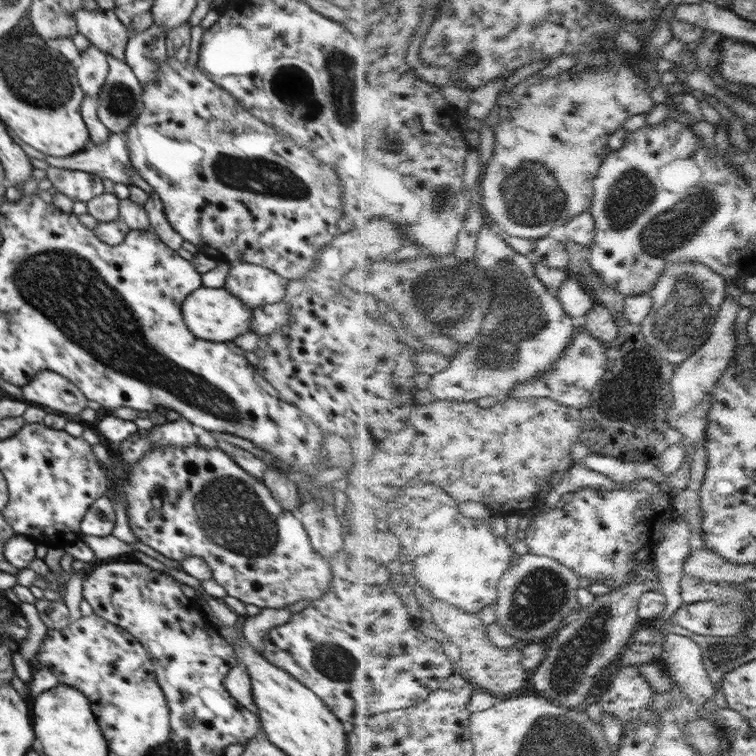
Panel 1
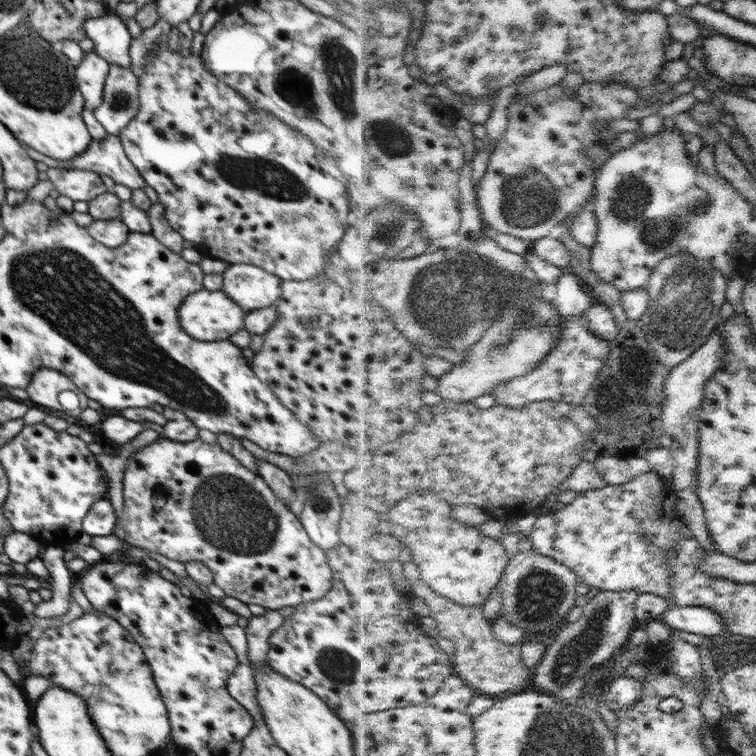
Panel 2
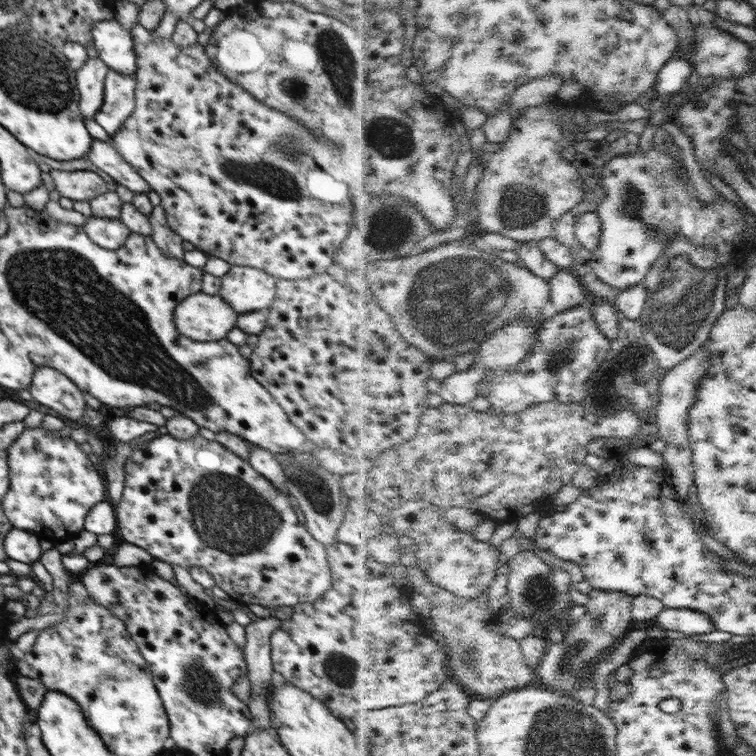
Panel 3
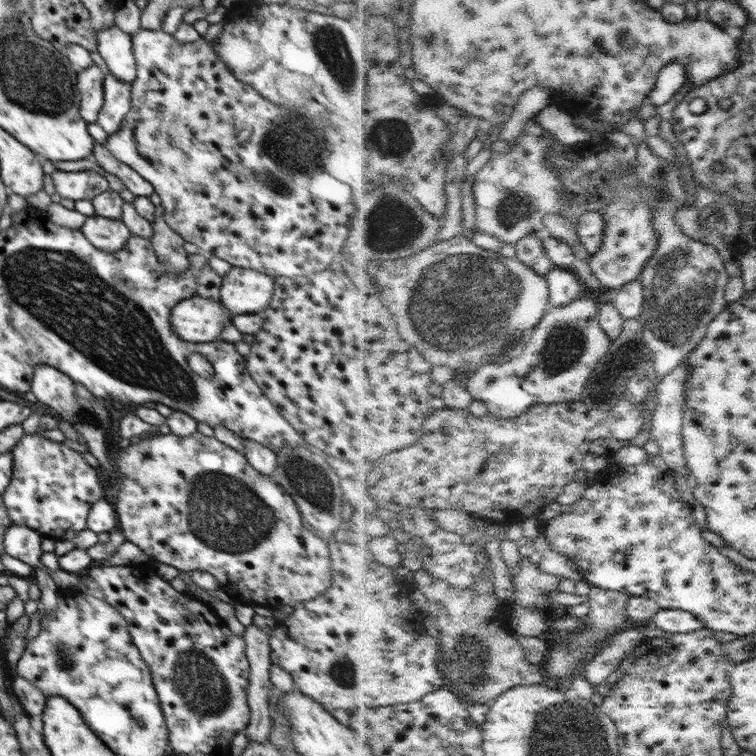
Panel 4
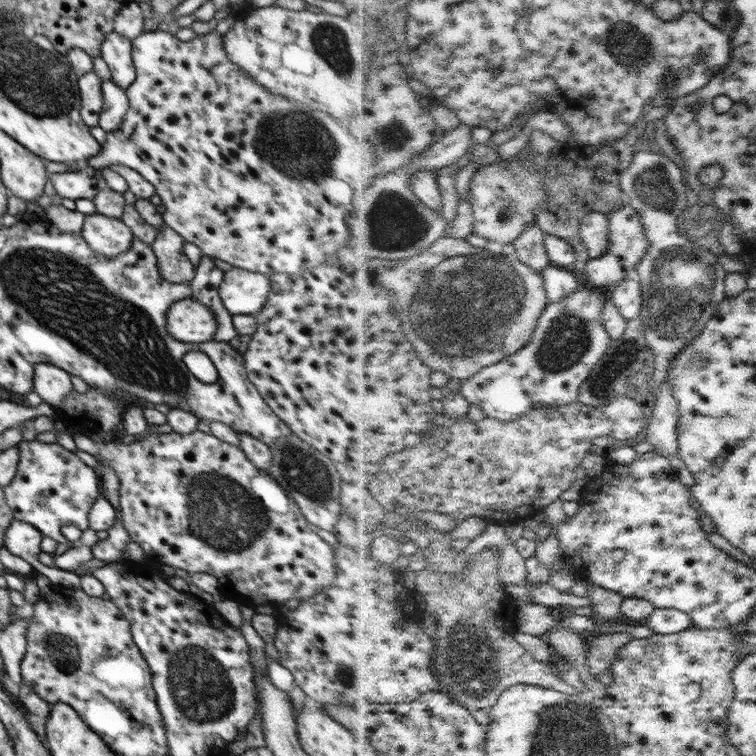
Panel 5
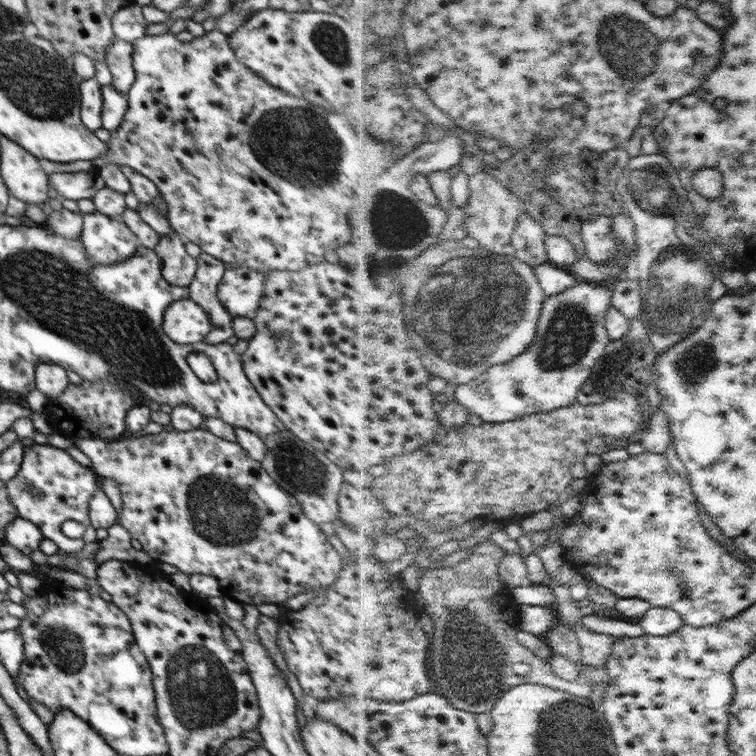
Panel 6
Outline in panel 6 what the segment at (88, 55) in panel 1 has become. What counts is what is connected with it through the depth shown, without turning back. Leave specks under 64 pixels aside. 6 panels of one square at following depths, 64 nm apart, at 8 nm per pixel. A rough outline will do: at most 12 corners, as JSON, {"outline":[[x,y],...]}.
{"outline":[[96,78],[79,82],[81,117],[92,133],[102,127]]}

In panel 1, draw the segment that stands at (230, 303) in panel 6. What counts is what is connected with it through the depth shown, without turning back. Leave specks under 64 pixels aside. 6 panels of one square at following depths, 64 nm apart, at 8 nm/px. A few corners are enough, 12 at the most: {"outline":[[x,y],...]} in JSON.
{"outline":[[231,264],[223,287],[255,309],[284,300],[288,282],[263,266]]}

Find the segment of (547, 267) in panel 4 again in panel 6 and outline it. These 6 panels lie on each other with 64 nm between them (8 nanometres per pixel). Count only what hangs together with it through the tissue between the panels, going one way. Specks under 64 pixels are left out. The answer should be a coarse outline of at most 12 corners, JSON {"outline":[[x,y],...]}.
{"outline":[[519,219],[512,242],[532,266],[550,262],[544,224]]}

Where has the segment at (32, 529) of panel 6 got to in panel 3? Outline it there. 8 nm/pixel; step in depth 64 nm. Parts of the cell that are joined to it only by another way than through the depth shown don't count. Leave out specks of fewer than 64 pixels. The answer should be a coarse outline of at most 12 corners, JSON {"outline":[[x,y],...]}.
{"outline":[[12,527],[4,548],[12,561],[32,565],[43,554],[40,538]]}

